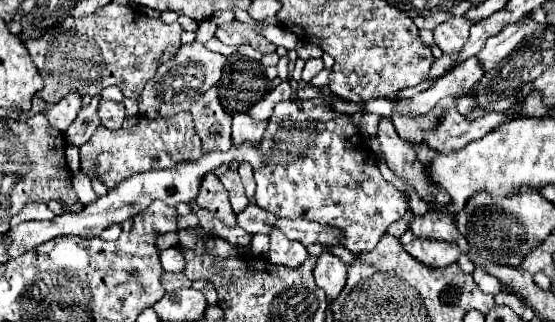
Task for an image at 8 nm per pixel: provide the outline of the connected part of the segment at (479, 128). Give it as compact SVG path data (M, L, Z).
M512 108L508 112L490 112L484 118L466 122L462 114L458 114L456 110L448 110L448 114L440 118L440 126L432 130L434 134L424 134L424 144L440 154L450 154L452 150L462 150L472 140L484 138L490 130L508 120L514 120L516 116L520 114Z

